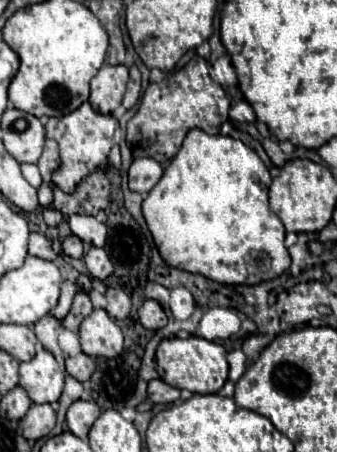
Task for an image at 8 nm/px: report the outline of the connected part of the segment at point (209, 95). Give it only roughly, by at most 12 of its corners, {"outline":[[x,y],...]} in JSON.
{"outline":[[194,56],[152,82],[128,122],[134,158],[166,162],[218,134],[230,99]]}

